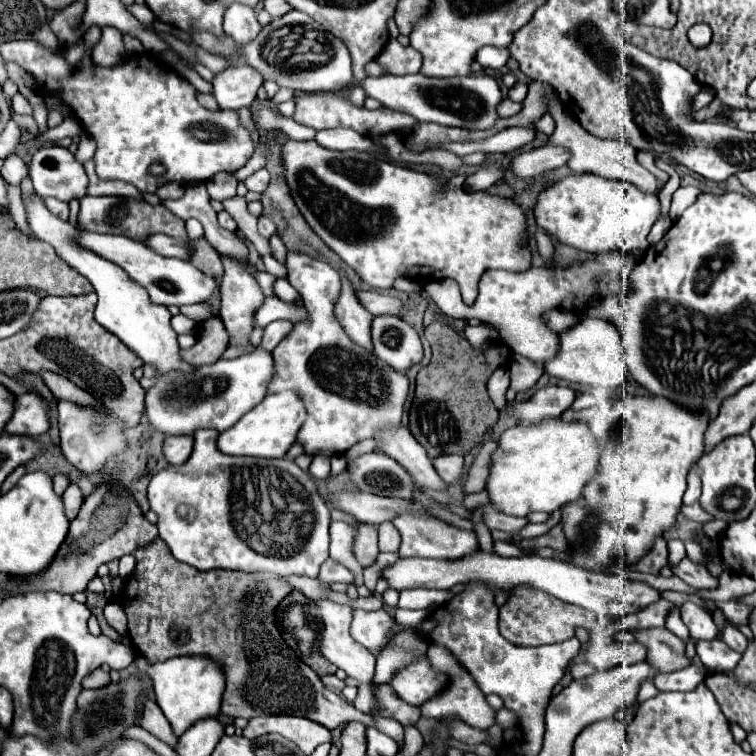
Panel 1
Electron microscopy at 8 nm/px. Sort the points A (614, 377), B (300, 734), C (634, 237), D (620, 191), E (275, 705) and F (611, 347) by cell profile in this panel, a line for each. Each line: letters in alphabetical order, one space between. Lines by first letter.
A F
B
C D
E

